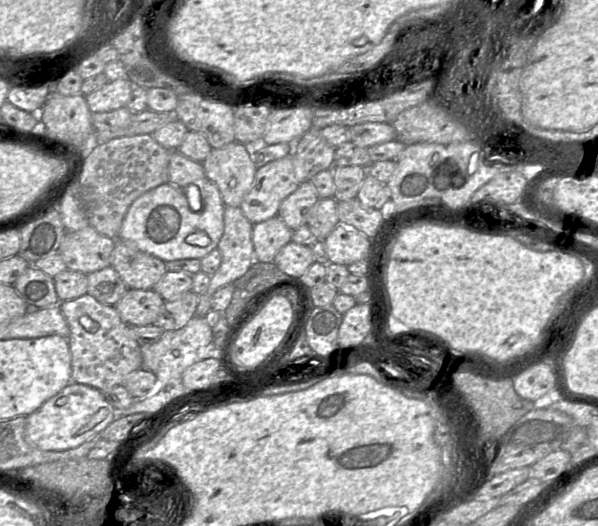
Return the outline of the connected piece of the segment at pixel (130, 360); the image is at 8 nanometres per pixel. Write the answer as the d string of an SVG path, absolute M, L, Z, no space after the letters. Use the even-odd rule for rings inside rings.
M89 294L59 303L68 326L71 354L71 381L101 391L123 383L131 372L142 367L141 346L132 338L131 326L119 316L114 306L98 302Z

